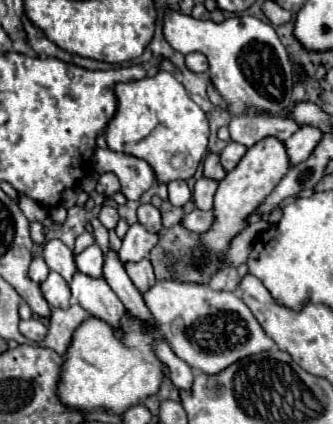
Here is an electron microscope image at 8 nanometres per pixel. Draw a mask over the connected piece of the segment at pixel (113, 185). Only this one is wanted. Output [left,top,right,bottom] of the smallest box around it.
[95,172,121,200]

